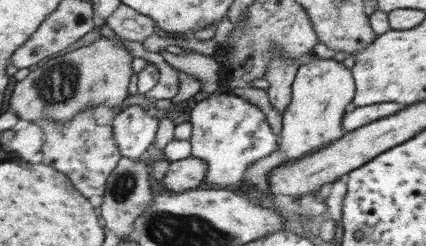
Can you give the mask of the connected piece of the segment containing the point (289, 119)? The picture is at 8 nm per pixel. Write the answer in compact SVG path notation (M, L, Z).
M332 57L314 58L300 66L292 91L293 98L283 113L279 133L279 147L285 151L280 164L300 159L344 135L342 119L348 105L355 99L357 82L352 68L344 67L342 62L335 61Z

